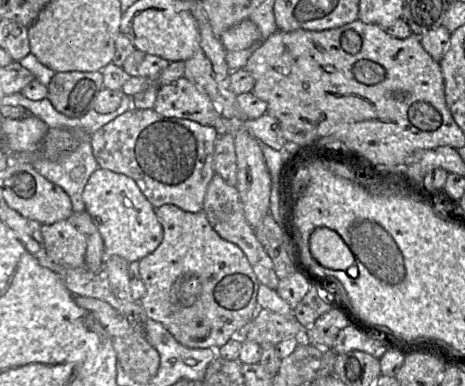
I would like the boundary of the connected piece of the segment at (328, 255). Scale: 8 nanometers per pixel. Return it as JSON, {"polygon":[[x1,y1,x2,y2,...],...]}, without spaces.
{"polygon":[[317,227,309,238,309,250,316,262,324,268,347,271,356,265,345,241,328,227]]}

